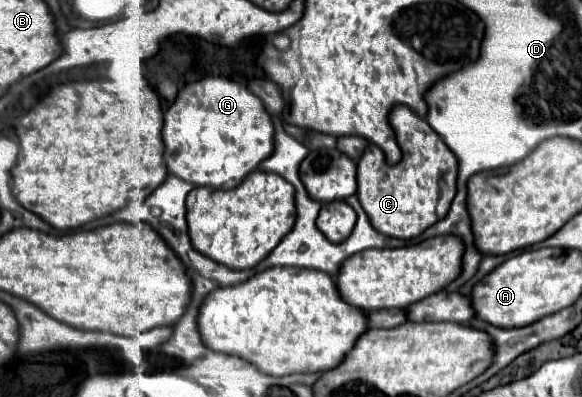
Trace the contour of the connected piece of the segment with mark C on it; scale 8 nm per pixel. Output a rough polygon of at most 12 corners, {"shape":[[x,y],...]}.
{"shape":[[411,108],[389,120],[403,160],[369,144],[357,196],[409,240],[449,212],[457,158]]}

